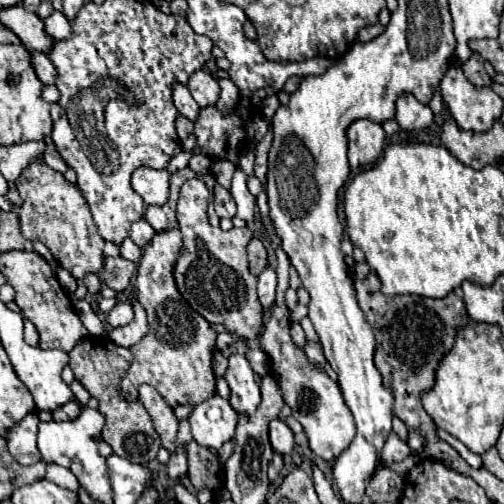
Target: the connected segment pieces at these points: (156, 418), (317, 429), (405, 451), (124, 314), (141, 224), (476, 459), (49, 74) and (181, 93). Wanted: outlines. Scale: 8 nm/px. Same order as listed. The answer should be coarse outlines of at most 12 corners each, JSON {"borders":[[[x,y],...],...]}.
{"borders":[[[151,385],[139,387],[139,399],[161,435],[175,451],[179,427],[173,409]],[[257,195],[277,253],[277,299],[261,335],[283,401],[311,451],[335,461],[355,439],[339,385],[289,335],[289,257]],[[391,433],[381,461],[397,463],[411,453],[409,445]],[[119,301],[107,315],[111,327],[129,325],[133,305]],[[139,219],[131,225],[131,239],[145,247],[155,229]],[[438,428],[437,434],[475,469],[482,467],[480,455]],[[31,53],[37,77],[55,85],[55,65],[45,53]],[[175,85],[173,101],[177,111],[195,121],[199,105],[185,85]]]}

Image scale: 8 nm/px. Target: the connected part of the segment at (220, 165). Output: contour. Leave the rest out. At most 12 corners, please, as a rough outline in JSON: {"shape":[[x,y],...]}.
{"shape":[[227,159],[213,161],[217,183],[225,189],[231,187],[235,165]]}

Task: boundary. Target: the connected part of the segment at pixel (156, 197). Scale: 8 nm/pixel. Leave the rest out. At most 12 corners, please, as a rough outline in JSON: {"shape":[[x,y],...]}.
{"shape":[[139,167],[131,185],[147,205],[169,197],[167,169]]}

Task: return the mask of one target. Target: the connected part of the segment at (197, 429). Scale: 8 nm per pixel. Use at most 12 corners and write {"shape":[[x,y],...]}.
{"shape":[[213,395],[189,415],[193,439],[219,449],[233,439],[237,413]]}

